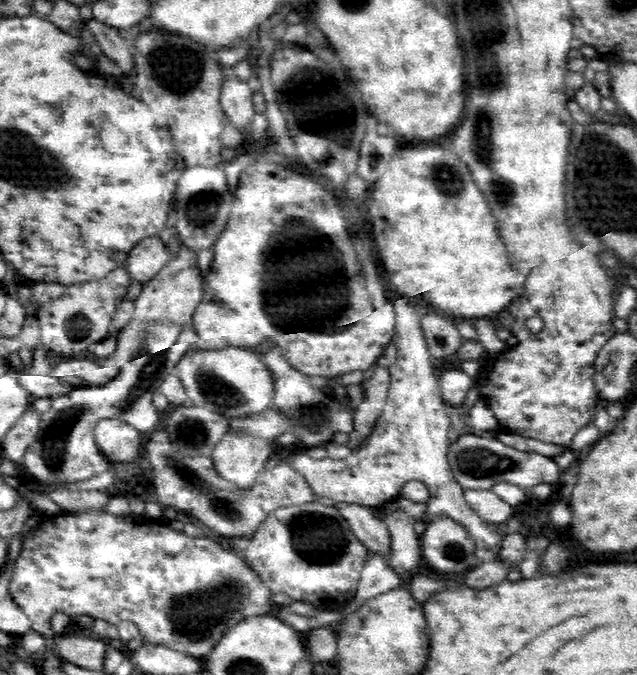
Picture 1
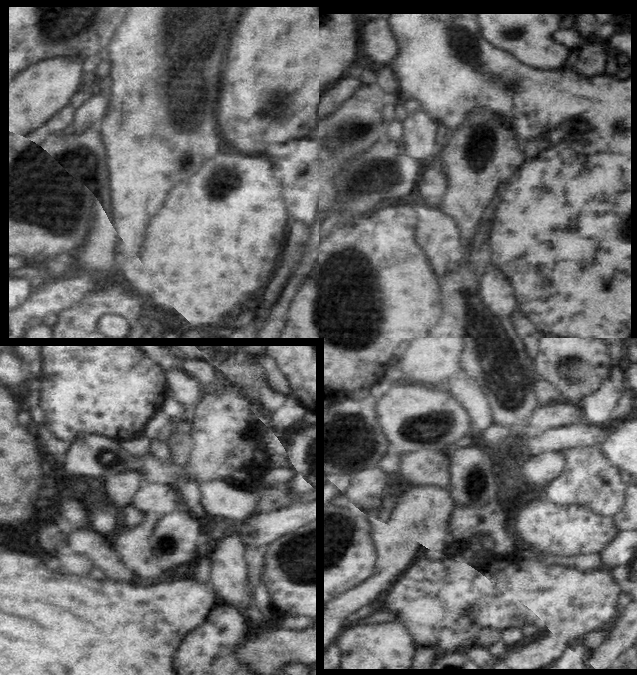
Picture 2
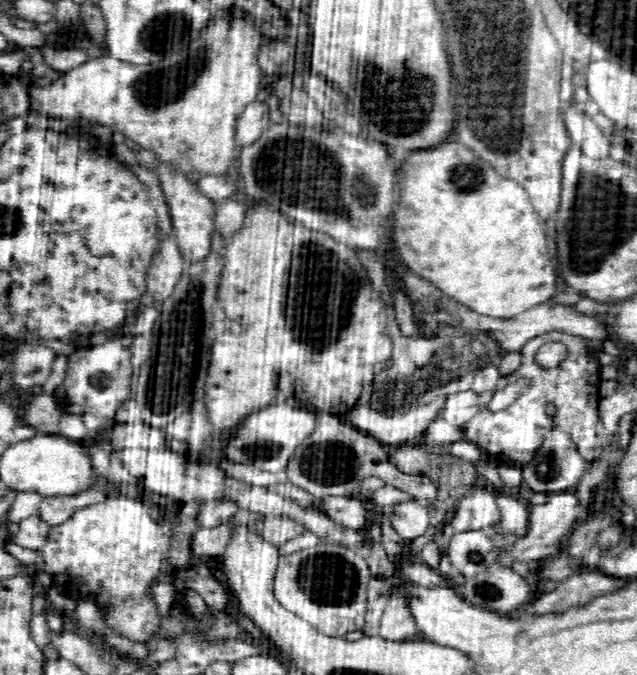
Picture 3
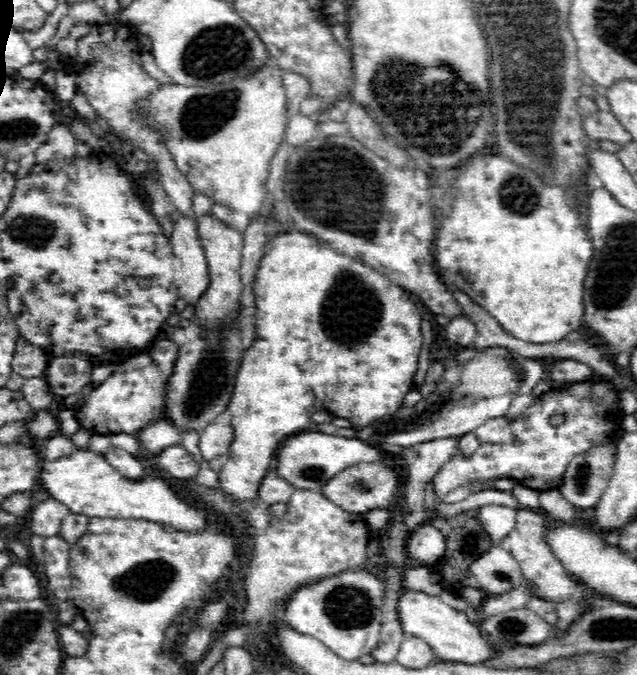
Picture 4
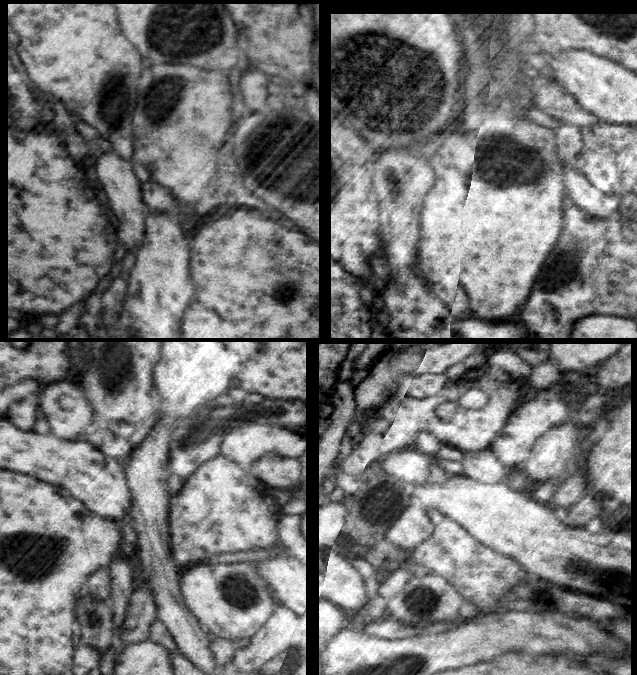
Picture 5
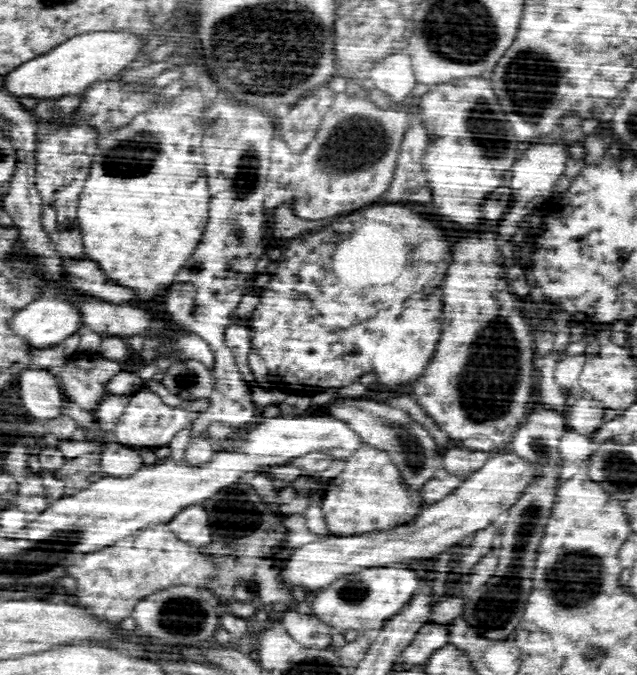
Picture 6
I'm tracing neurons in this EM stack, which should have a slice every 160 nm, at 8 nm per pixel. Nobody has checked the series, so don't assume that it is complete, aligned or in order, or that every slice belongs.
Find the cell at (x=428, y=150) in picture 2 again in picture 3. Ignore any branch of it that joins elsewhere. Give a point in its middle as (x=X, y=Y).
(x=252, y=123)

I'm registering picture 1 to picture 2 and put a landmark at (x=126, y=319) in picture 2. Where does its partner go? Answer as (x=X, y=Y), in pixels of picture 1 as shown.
(x=528, y=319)

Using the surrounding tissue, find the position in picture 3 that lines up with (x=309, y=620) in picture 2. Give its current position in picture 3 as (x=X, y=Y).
(x=333, y=643)

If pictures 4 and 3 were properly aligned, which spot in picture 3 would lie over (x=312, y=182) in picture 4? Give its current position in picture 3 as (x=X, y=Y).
(x=276, y=158)

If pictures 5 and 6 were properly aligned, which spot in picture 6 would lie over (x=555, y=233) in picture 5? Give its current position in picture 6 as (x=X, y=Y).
(x=93, y=225)

